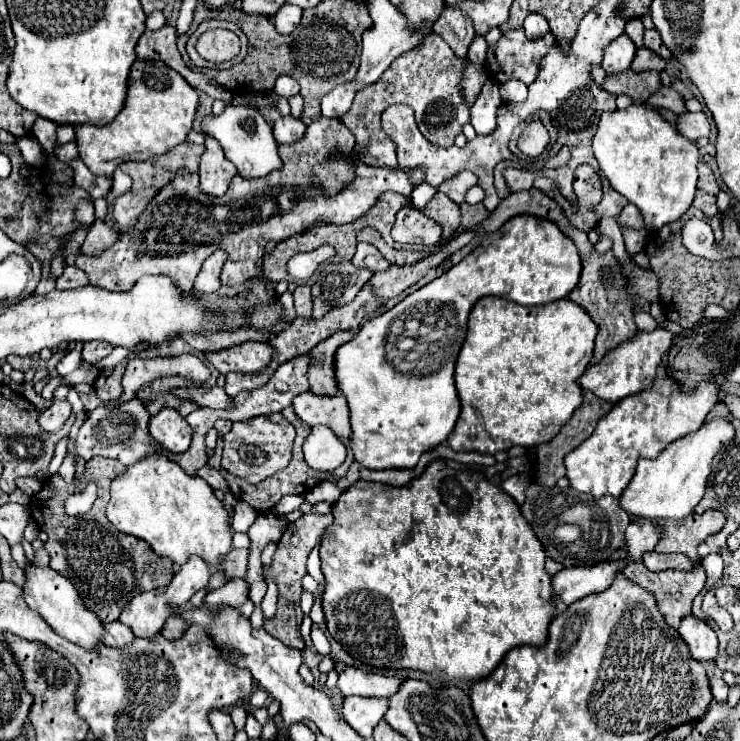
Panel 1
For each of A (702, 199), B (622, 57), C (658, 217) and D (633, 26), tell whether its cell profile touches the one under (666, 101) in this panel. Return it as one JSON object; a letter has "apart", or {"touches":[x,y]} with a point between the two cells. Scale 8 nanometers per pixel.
{"A":"apart","B":"apart","C":{"touches":[651,104]},"D":"apart"}

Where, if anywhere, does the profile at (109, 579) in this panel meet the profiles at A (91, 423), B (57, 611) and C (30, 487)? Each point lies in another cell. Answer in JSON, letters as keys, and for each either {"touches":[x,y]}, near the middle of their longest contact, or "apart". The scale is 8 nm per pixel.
{"A":{"touches":[104,457]},"B":{"touches":[78,593]},"C":{"touches":[38,492]}}

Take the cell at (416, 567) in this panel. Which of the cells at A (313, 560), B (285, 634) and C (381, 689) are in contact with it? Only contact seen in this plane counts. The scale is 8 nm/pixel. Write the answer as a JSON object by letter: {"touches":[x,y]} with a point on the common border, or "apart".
{"A":{"touches":[321,561]},"B":{"touches":[327,527]},"C":{"touches":[397,670]}}

